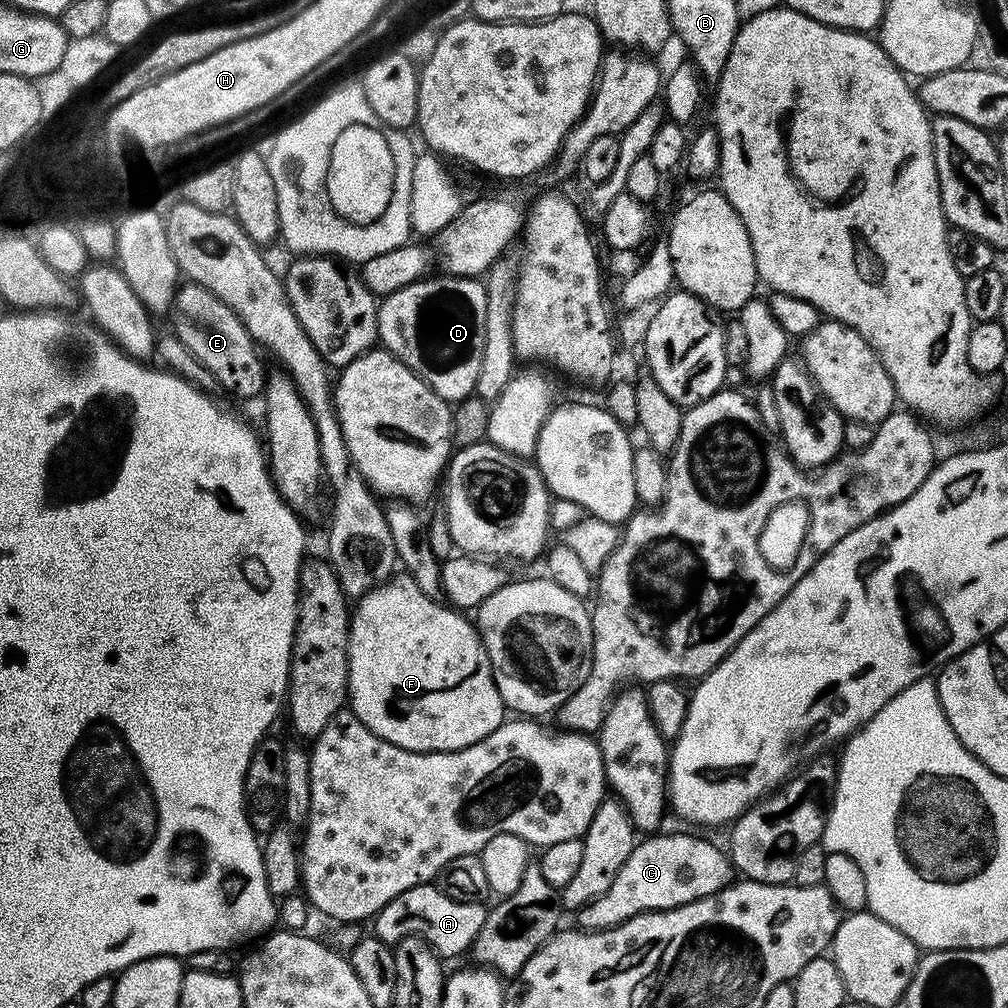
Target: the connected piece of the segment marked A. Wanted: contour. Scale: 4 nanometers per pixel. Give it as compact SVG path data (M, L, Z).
M435 883L419 884L394 898L374 917L374 934L382 942L393 946L407 936L419 936L441 958L460 956L471 949L474 938L482 930L488 917L488 908L483 903L456 901L450 898Z

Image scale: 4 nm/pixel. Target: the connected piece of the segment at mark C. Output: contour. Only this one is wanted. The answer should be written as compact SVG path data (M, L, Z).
M668 832L665 836L661 834L648 834L643 837L635 846L634 850L630 854L630 858L626 858L626 863L622 866L622 870L618 870L618 878L614 878L614 883L611 884L610 890L606 890L606 894L602 894L602 898L598 898L594 902L590 902L586 906L582 906L580 911L575 913L574 920L577 920L581 929L589 932L599 932L602 928L612 928L615 924L621 924L626 922L630 918L634 918L638 914L643 912L665 912L671 908L677 908L683 904L689 904L695 900L701 900L707 896L713 896L715 892L720 892L724 888L727 888L729 884L734 880L734 869L732 867L731 859L723 847L720 848L716 844L711 844L708 840L703 840L700 836L687 836L684 832Z

